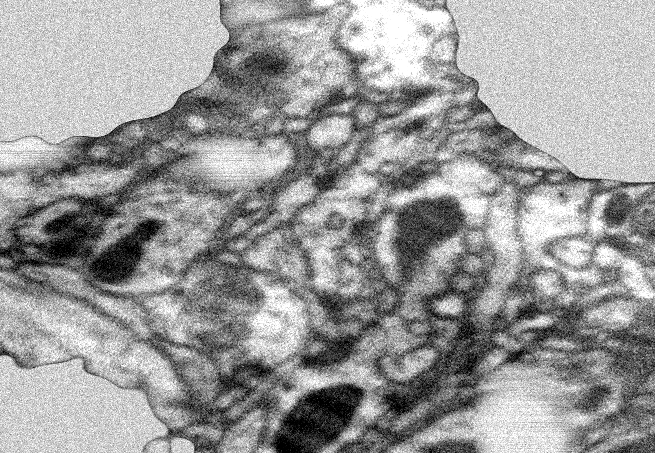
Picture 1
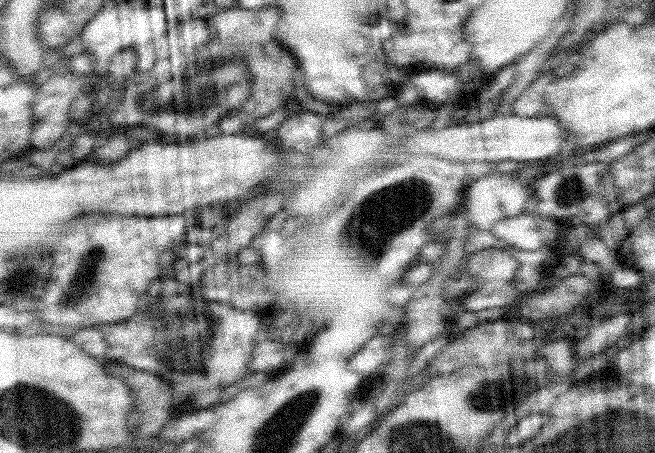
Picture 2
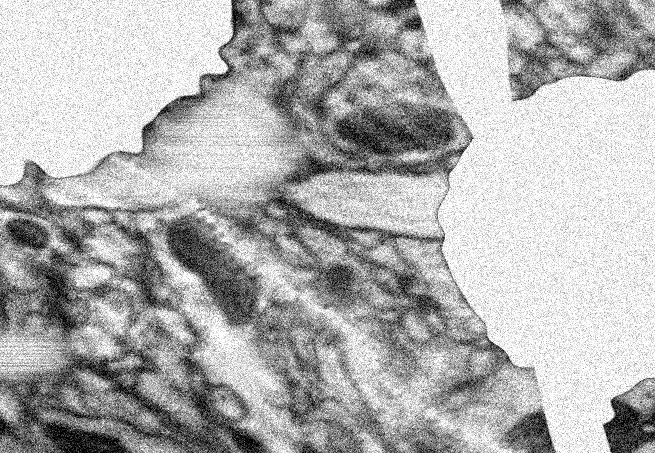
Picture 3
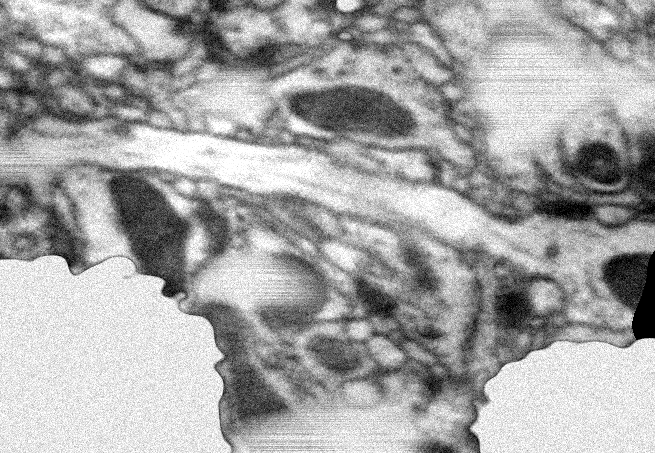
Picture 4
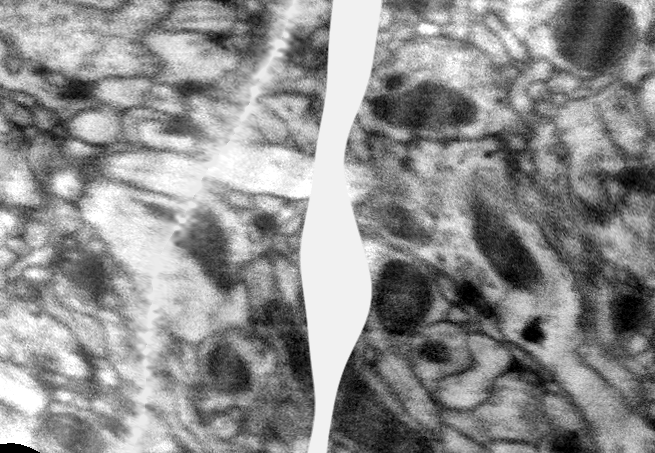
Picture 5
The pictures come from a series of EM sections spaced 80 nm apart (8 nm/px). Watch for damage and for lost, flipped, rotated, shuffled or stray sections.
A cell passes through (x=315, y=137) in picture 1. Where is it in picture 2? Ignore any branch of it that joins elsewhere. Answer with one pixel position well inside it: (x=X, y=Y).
(x=302, y=133)

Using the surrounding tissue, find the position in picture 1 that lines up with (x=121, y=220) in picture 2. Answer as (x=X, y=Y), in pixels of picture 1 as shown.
(x=175, y=200)

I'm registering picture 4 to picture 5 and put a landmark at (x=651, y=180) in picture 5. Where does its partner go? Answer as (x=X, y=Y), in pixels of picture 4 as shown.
(x=572, y=208)

